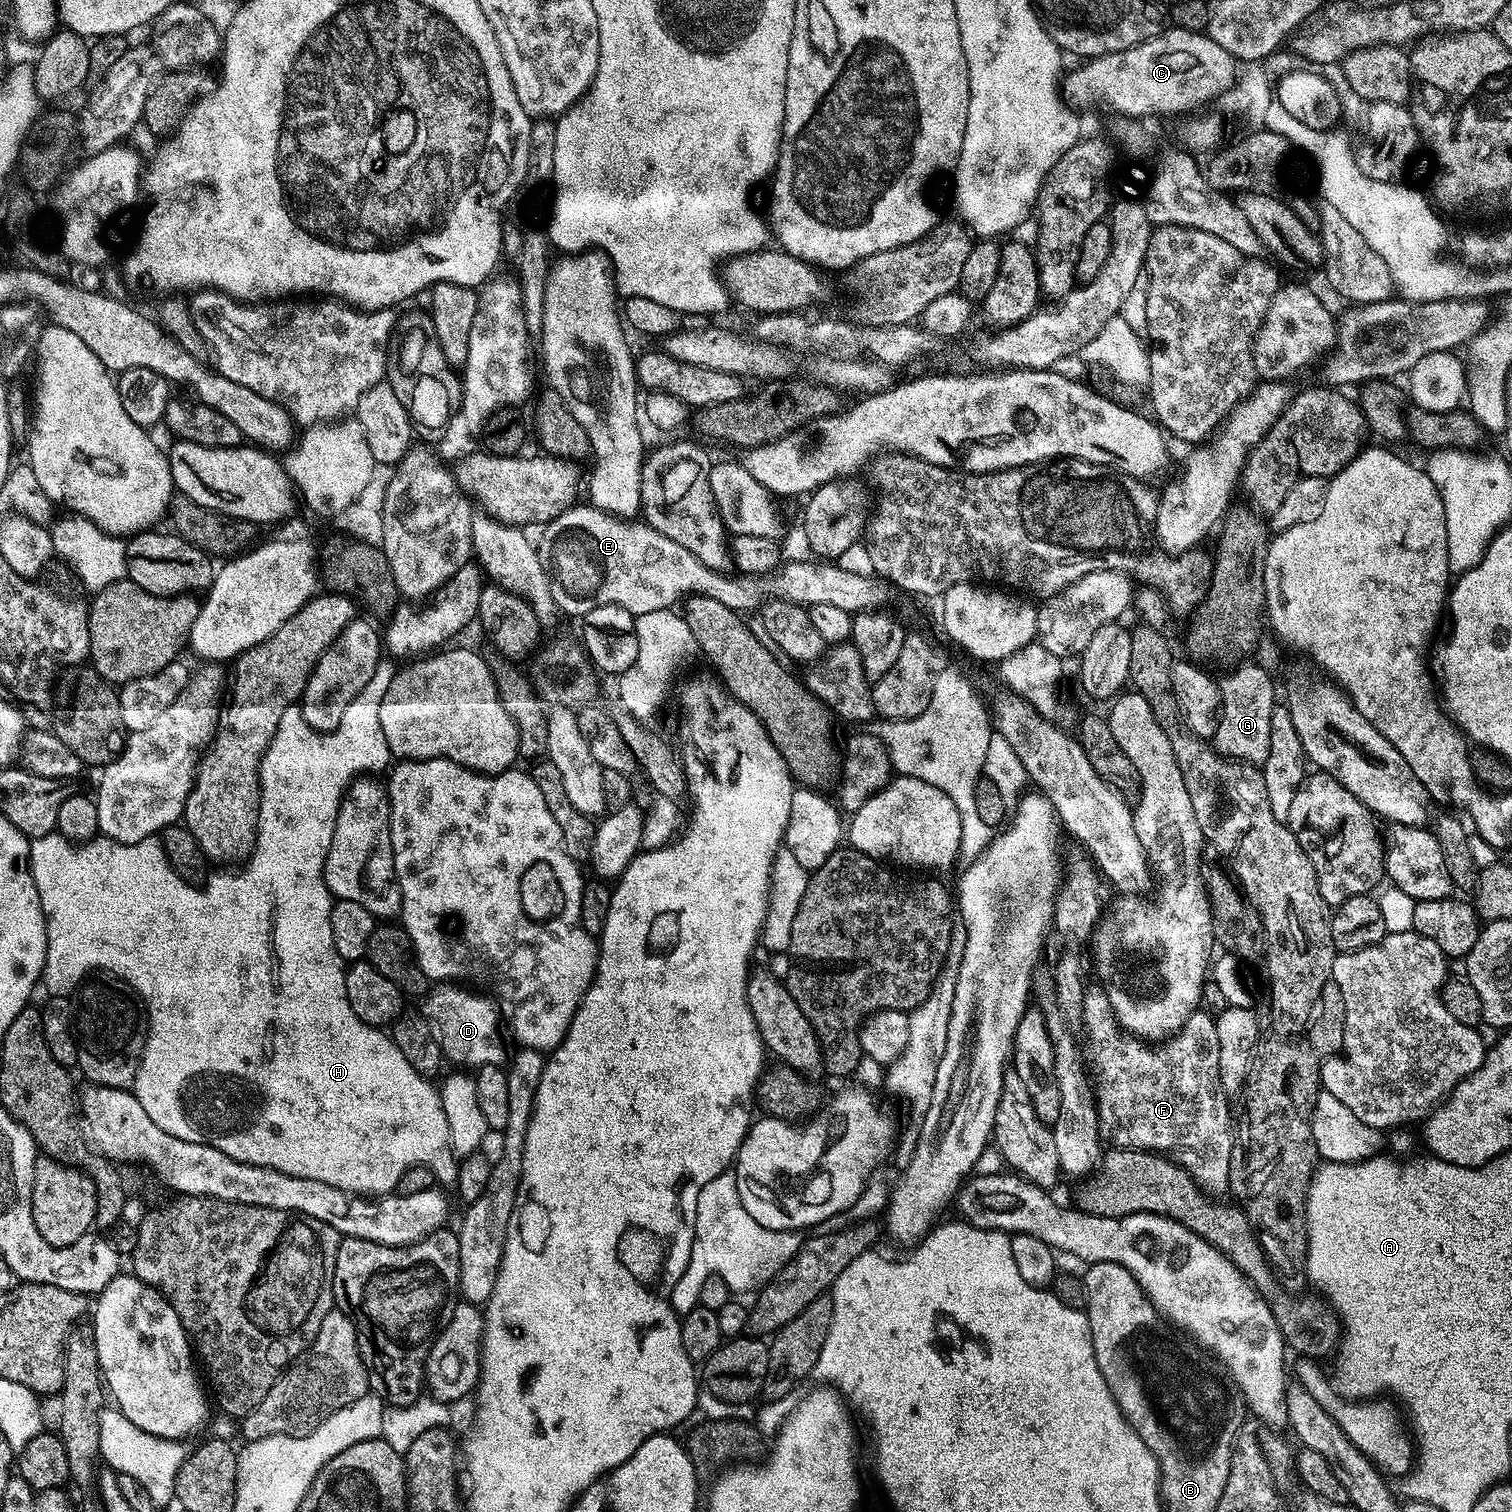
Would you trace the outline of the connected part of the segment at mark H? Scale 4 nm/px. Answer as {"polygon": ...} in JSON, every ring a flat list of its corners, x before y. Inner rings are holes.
{"polygon":[[381,659,372,681,356,695,350,706,346,706,342,722,332,732,315,732,300,715,299,707,288,708,286,714,282,714,282,722,278,722,278,730,260,764,260,821,256,844,252,847,252,855,237,867,240,868,237,872,213,871,202,886,186,880,181,884,172,884,172,876,164,876,164,872,160,872,158,884,148,884,148,866,152,859,146,850,108,852,107,838,73,842,55,830,35,837,28,849,28,867,32,869,34,886,44,911,48,939,43,987,48,987,49,993,60,994,65,991,63,988,75,989,83,985,89,979,88,972,100,972,96,974,107,974,134,986,143,999,145,1009,150,1010,148,1037,134,1085,138,1102,142,1102,142,1110,146,1110,146,1114,150,1114,150,1118,154,1118,162,1130,174,1134,174,1138,209,1144,214,1146,214,1150,222,1150,222,1154,230,1154,230,1158,238,1162,273,1168,294,1178,314,1178,314,1182,326,1182,326,1186,338,1186,357,1194,391,1193,398,1173,405,1173,414,1166,428,1167,441,1185,452,1186,456,1183,458,1167,458,1157,452,1152,450,1128,439,1091,435,1087,432,1089,431,1079,421,1076,414,1066,410,1066,410,1062,406,1062,406,1054,398,1050,384,1028,362,1022,362,1018,354,1014,354,1006,350,1006,350,998,346,998,346,961,334,948,334,930,330,930,334,897,324,881,324,863,334,838,340,803,344,801,344,794,353,780,380,774,376,773,380,771,383,773,394,760,388,749,386,734,382,734,380,717,380,703,394,675,391,663,391,659]]}

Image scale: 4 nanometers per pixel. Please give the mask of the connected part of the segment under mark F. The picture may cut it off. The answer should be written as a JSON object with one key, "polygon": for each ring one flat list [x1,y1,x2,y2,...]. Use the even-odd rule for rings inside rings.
{"polygon":[[1092,986,1085,994,1084,1029,1092,1040,1092,1054,1100,1071,1098,1111,1101,1133,1107,1139,1109,1136,1117,1148,1139,1148,1145,1152,1161,1153,1185,1168,1201,1188,1214,1194,1227,1193,1234,1116,1228,1113,1229,1097,1220,1089,1215,1019,1207,1011,1197,1010,1179,1029,1161,1039,1161,1044,1147,1044,1147,1039,1129,1031,1121,1023,1107,991,1103,987]]}

